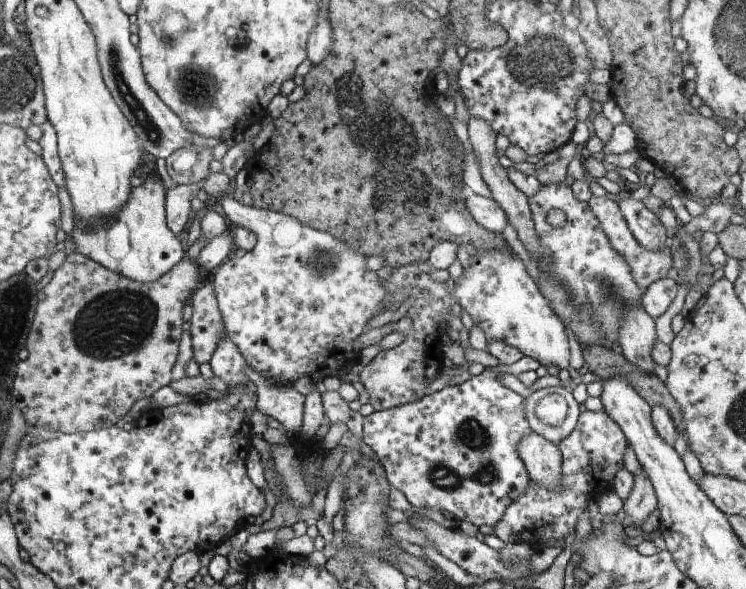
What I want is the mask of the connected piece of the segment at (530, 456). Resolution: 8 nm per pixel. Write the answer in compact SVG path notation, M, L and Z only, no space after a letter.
M532 432L521 440L520 455L533 483L549 491L563 488L564 462L560 446Z

